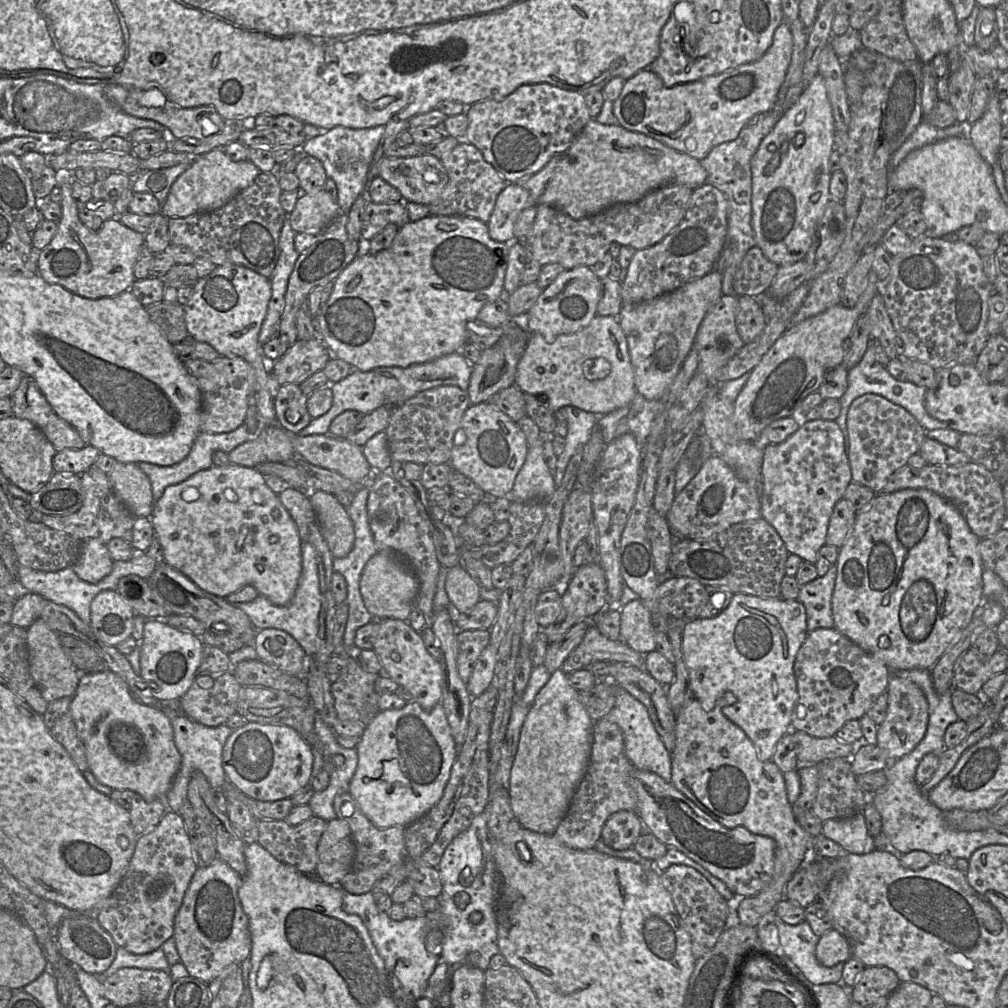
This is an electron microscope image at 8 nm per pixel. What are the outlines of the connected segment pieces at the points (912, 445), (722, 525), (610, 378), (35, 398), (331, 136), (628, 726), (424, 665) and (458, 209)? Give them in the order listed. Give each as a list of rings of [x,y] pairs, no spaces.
[[[873,393],[864,394],[852,402],[847,413],[847,430],[852,481],[876,494],[896,470],[907,464],[910,456],[919,453],[926,438],[926,431],[910,412]]]
[[[715,454],[702,462],[695,477],[675,496],[666,515],[675,538],[692,540],[708,540],[734,524],[759,518],[761,518],[761,498],[758,489],[740,480]]]
[[[596,314],[592,318],[590,323],[584,328],[574,333],[559,335],[552,343],[548,343],[545,338],[539,333],[530,333],[527,345],[517,364],[514,385],[517,386],[523,393],[535,396],[538,400],[544,403],[544,405],[552,413],[554,413],[561,407],[571,405],[587,412],[594,413],[597,416],[602,416],[619,408],[627,406],[634,399],[637,391],[635,386],[634,370],[630,360],[626,337],[619,325],[618,317],[600,316]]]
[[[24,375],[10,400],[13,416],[34,423],[57,452],[86,446],[78,431],[55,413],[33,377]]]
[[[383,125],[362,129],[336,126],[322,135],[307,139],[299,149],[301,154],[313,156],[322,162],[327,178],[336,184],[341,213],[348,213],[355,200],[366,194],[369,167],[384,131]]]
[[[615,685],[615,696],[615,705],[605,718],[620,727],[627,758],[635,768],[653,772],[666,782],[671,783],[671,753],[666,749],[664,742],[656,731],[647,708],[619,685]]]
[[[393,618],[374,619],[372,650],[379,658],[383,673],[410,695],[424,710],[431,710],[441,699],[442,669],[439,660],[426,649],[419,632],[407,621]]]
[[[465,139],[460,140],[456,147],[440,159],[447,170],[449,181],[440,197],[428,205],[430,215],[467,216],[487,224],[497,197],[507,181],[484,159],[481,151]]]

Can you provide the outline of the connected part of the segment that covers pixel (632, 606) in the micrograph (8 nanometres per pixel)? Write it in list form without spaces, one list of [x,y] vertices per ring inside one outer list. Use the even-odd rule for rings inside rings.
[[[632,600],[622,608],[619,639],[633,650],[641,654],[656,650],[655,632],[652,615],[641,600]]]

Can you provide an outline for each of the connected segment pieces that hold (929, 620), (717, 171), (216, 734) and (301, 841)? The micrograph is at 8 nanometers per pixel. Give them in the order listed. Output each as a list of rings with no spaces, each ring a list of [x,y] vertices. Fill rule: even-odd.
[[[902,489],[877,494],[863,510],[857,510],[854,527],[840,547],[836,561],[837,576],[831,599],[834,627],[859,647],[881,660],[891,671],[929,669],[948,651],[972,619],[983,599],[983,564],[978,551],[979,539],[958,509],[942,496],[927,489]]]
[[[772,108],[760,114],[759,122],[751,127],[742,128],[736,139],[715,146],[710,153],[699,160],[707,172],[707,184],[720,190],[728,204],[727,209],[727,235],[722,257],[717,260],[717,268],[722,273],[722,294],[735,296],[733,279],[736,270],[741,264],[749,249],[756,246],[755,234],[752,228],[752,178],[751,160],[762,140],[770,133],[784,113]]]
[[[160,702],[160,709],[164,710],[170,719],[173,728],[174,743],[181,755],[180,769],[176,773],[171,788],[164,800],[169,810],[178,813],[183,802],[188,800],[188,784],[195,771],[200,771],[204,774],[213,790],[221,789],[226,782],[229,782],[223,769],[222,754],[225,742],[233,730],[225,724],[217,727],[208,727],[191,720],[181,712],[178,702]]]
[[[312,816],[310,819],[297,825],[291,825],[285,820],[259,820],[257,824],[257,843],[280,862],[295,867],[305,875],[315,874],[317,845],[326,827],[327,822],[316,816]]]

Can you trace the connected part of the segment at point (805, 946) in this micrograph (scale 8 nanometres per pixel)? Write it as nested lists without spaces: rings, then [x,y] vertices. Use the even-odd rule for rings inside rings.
[[[776,916],[775,923],[779,929],[783,955],[802,971],[812,985],[838,983],[842,979],[845,962],[828,968],[817,961],[815,949],[819,937],[813,932],[806,920],[796,925],[790,925]]]

